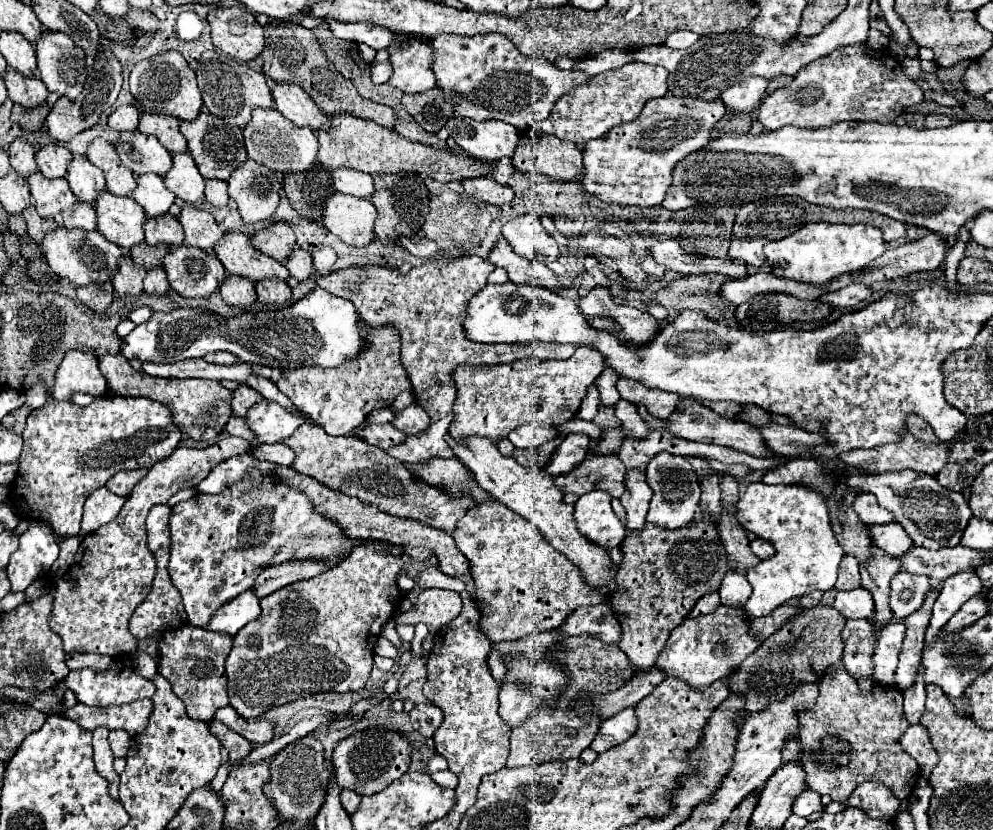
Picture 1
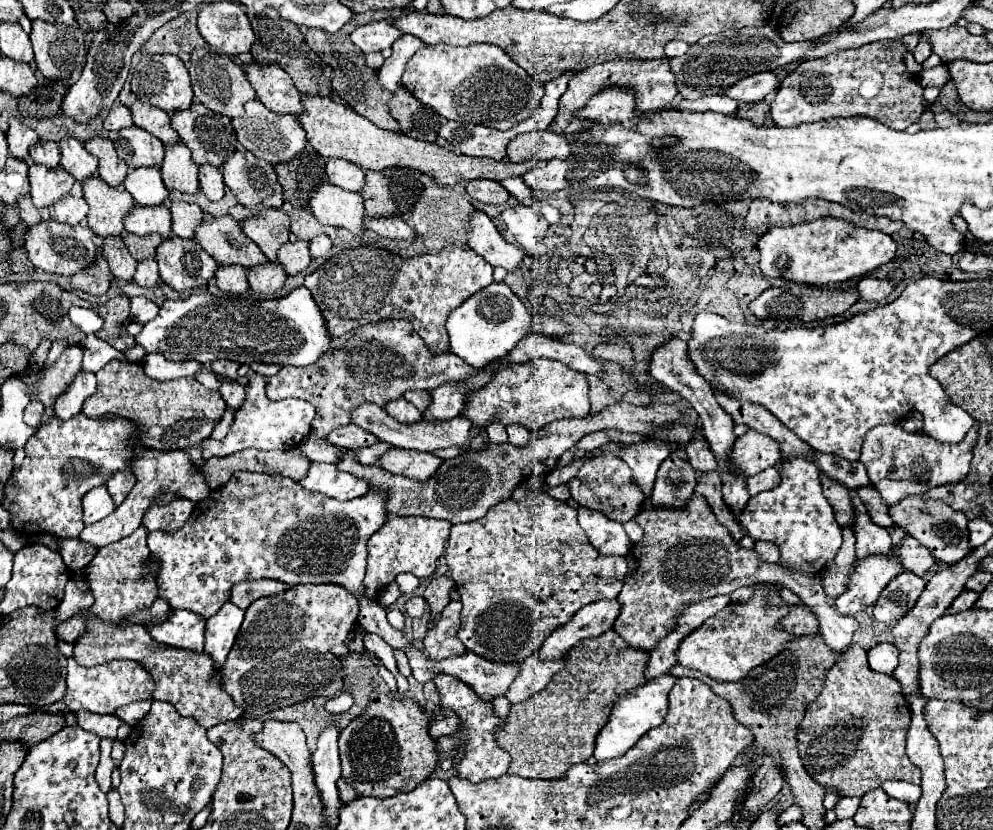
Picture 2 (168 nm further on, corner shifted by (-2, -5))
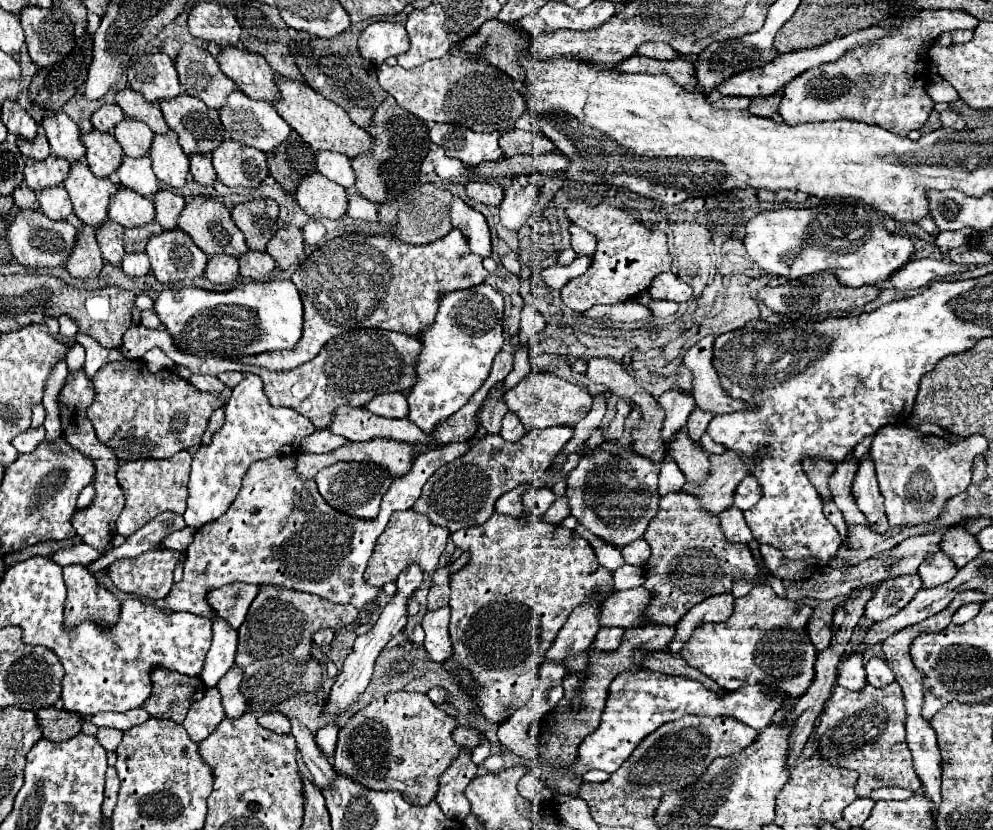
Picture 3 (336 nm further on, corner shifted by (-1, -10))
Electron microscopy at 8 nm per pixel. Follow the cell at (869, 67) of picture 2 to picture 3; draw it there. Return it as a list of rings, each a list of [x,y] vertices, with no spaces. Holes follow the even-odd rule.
[[[923,10],[909,18],[903,28],[881,38],[879,44],[859,46],[837,62],[815,66],[793,78],[783,88],[779,114],[791,126],[801,122],[857,120],[907,136],[925,124],[935,104],[925,92],[929,82],[927,52],[935,44],[935,38],[943,30],[975,30],[977,26],[975,16],[961,10]]]

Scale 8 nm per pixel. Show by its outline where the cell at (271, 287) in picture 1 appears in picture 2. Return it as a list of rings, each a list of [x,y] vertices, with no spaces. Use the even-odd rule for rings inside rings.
[[[264,263],[248,269],[250,287],[262,297],[278,297],[286,281],[286,273],[280,263]]]

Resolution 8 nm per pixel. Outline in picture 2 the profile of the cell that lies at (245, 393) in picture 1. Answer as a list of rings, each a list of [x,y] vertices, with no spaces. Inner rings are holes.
[[[222,381],[218,393],[222,395],[222,399],[226,401],[226,405],[230,409],[236,409],[242,401],[244,401],[244,387],[240,383],[228,383],[228,381]]]

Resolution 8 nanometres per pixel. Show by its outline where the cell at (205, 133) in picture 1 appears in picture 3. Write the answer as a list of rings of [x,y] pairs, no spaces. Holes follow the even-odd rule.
[[[181,94],[173,100],[163,100],[161,102],[161,112],[165,116],[165,122],[169,124],[171,130],[177,132],[179,136],[179,144],[183,148],[183,152],[187,156],[191,156],[193,152],[199,152],[199,154],[205,154],[205,156],[211,156],[211,152],[225,140],[227,132],[221,124],[221,118],[219,118],[219,112],[217,110],[211,110],[207,108],[199,98],[193,98],[189,94]]]

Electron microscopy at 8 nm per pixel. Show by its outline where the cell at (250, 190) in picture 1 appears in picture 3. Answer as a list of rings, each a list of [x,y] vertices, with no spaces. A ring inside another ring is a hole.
[[[225,140],[211,154],[211,160],[217,170],[217,178],[229,188],[259,188],[269,176],[265,154],[235,140]]]

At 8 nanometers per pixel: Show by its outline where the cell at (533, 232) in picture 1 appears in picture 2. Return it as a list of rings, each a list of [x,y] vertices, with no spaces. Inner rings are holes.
[[[518,203],[502,211],[502,219],[514,239],[530,253],[530,255],[544,255],[548,249],[544,245],[544,233],[548,229],[548,221],[544,219],[540,205],[524,205]]]

